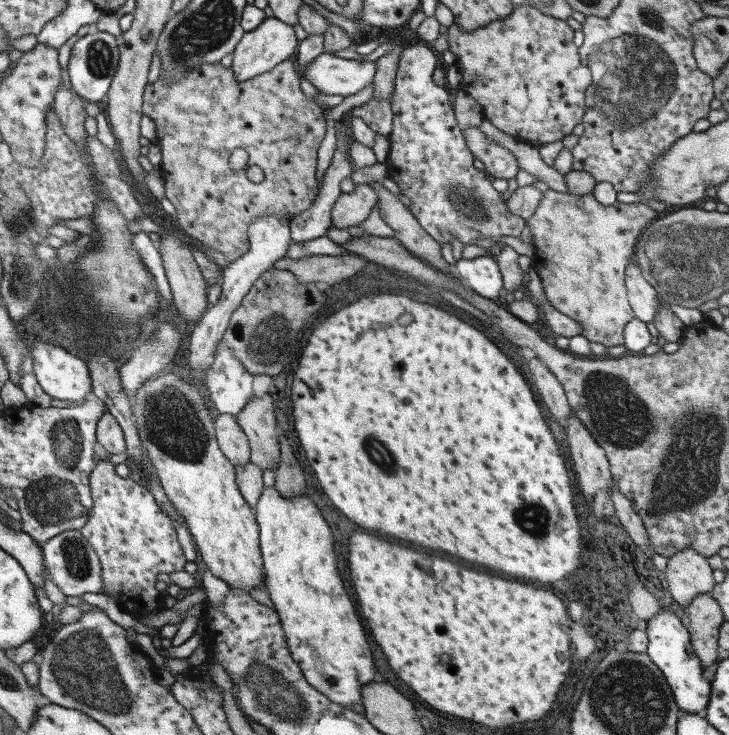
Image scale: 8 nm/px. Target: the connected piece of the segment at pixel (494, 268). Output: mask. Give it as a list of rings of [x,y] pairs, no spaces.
[[[480,256],[474,259],[460,259],[455,263],[458,277],[480,296],[493,299],[500,296],[504,288],[499,264],[492,257]]]

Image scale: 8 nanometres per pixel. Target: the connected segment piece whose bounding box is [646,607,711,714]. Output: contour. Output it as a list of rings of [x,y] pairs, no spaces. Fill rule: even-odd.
[[[661,607],[661,611],[647,621],[648,656],[654,664],[658,665],[662,674],[666,677],[666,682],[674,693],[676,704],[682,711],[690,714],[702,712],[708,706],[710,700],[711,681],[704,680],[704,676],[702,676],[703,664],[692,648],[689,630],[682,625],[680,617],[666,611],[665,607]]]

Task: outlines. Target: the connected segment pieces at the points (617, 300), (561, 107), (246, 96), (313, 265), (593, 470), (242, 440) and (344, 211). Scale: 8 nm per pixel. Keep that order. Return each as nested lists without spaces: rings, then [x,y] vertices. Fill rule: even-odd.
[[[547,189],[543,192],[542,200],[540,201],[535,214],[528,219],[528,225],[533,236],[532,244],[534,256],[532,257],[532,267],[541,278],[543,290],[550,301],[550,304],[552,304],[558,312],[577,320],[583,326],[582,340],[584,340],[584,342],[600,342],[600,344],[604,344],[606,347],[623,345],[625,324],[635,317],[634,311],[628,300],[625,281],[626,267],[634,260],[635,247],[637,246],[637,240],[641,236],[641,233],[653,220],[656,220],[662,215],[663,213],[659,214],[656,210],[652,210],[652,208],[646,206],[646,204],[624,204],[624,202],[616,201],[616,204],[612,204],[612,206],[602,206],[602,204],[599,204],[598,200],[594,198],[592,193],[577,196],[570,192],[563,193],[552,189]]]
[[[520,6],[514,8],[514,11],[504,18],[494,19],[480,28],[475,28],[471,31],[461,29],[458,23],[452,23],[446,28],[448,50],[454,53],[458,64],[456,67],[462,74],[462,83],[460,89],[475,97],[476,102],[481,104],[484,118],[488,119],[498,130],[505,132],[507,135],[513,136],[515,139],[523,142],[556,142],[556,140],[563,140],[565,136],[571,134],[572,130],[582,122],[584,113],[586,112],[585,90],[590,86],[592,76],[591,70],[588,67],[582,66],[581,58],[579,56],[579,48],[574,43],[574,29],[565,21],[553,16],[548,16],[544,13],[538,12],[538,9],[532,6]]]
[[[286,59],[285,62],[274,66],[272,70],[261,76],[252,78],[246,82],[236,82],[234,72],[230,68],[225,68],[220,63],[200,64],[200,70],[188,70],[182,80],[178,83],[168,83],[164,78],[156,80],[154,84],[147,84],[143,94],[142,112],[144,116],[152,118],[156,124],[156,139],[162,153],[160,166],[161,176],[165,182],[165,196],[173,204],[176,210],[176,218],[186,235],[196,238],[206,247],[222,252],[228,257],[229,261],[235,261],[244,256],[249,251],[248,227],[259,217],[296,217],[299,213],[308,211],[313,206],[319,188],[316,183],[316,163],[318,162],[318,147],[326,134],[326,119],[324,119],[323,109],[318,102],[309,99],[302,91],[300,86],[299,72],[297,71],[294,59]],[[236,148],[244,148],[248,152],[247,166],[259,166],[264,172],[262,182],[252,182],[248,179],[245,169],[232,169],[230,155]]]
[[[311,255],[302,259],[286,256],[272,267],[290,271],[301,283],[326,282],[334,285],[364,270],[368,262],[358,255]]]
[[[570,416],[564,426],[574,472],[583,495],[592,501],[598,490],[610,492],[613,477],[605,450],[590,436],[590,431],[576,416]]]
[[[215,413],[215,436],[220,451],[232,464],[245,465],[251,460],[248,438],[240,429],[236,416]]]
[[[357,184],[354,192],[341,193],[332,204],[331,226],[339,229],[361,226],[377,204],[377,192],[370,185]]]

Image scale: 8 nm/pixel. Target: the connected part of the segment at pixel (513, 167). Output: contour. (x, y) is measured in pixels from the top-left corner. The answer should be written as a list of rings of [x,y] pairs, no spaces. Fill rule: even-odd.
[[[478,126],[462,128],[462,132],[472,154],[485,164],[484,171],[487,174],[504,180],[515,178],[520,168],[514,154],[495,142],[489,142]]]

